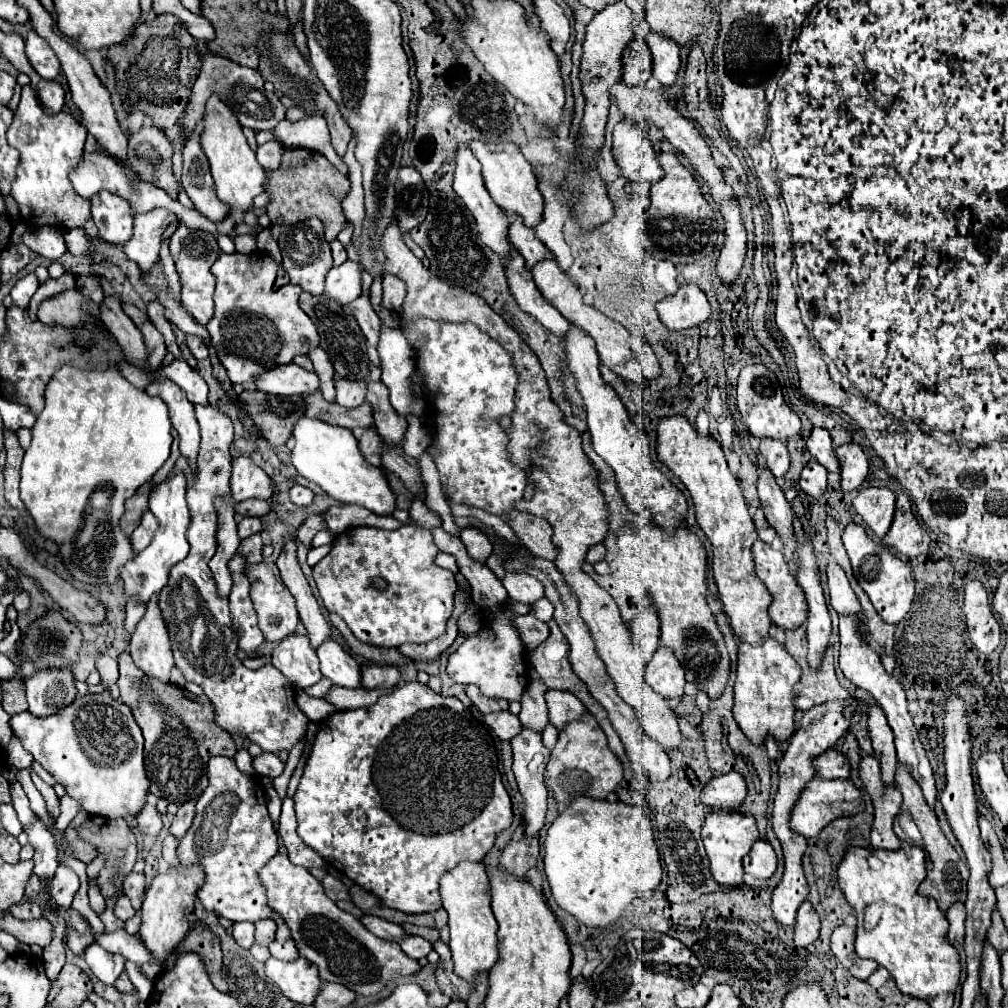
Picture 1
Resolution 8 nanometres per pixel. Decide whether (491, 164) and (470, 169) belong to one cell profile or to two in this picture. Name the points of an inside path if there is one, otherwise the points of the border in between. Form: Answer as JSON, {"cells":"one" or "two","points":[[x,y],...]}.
{"cells":"two","points":[[469,147],[473,151],[474,157],[480,162],[484,185],[488,193],[490,193],[490,197],[505,214],[510,215]]}

